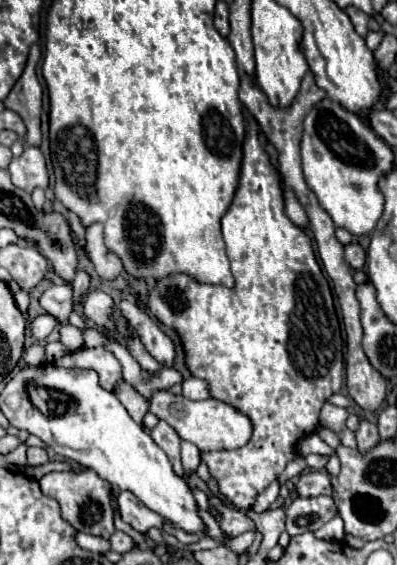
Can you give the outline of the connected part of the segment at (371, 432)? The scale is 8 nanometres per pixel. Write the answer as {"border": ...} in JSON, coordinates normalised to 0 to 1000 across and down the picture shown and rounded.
{"border":[[[909,743],[904,758],[894,765],[899,772],[899,786],[904,786],[904,800],[924,800],[924,793],[940,793],[955,786],[955,765],[950,765],[950,750],[929,747],[929,743]]]}

